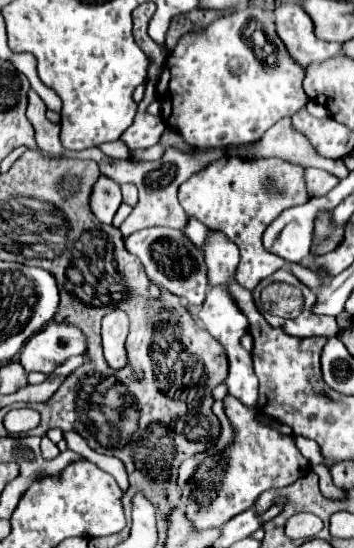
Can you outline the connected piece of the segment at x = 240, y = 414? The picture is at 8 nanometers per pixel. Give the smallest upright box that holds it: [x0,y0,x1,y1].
[180,395,310,529]

